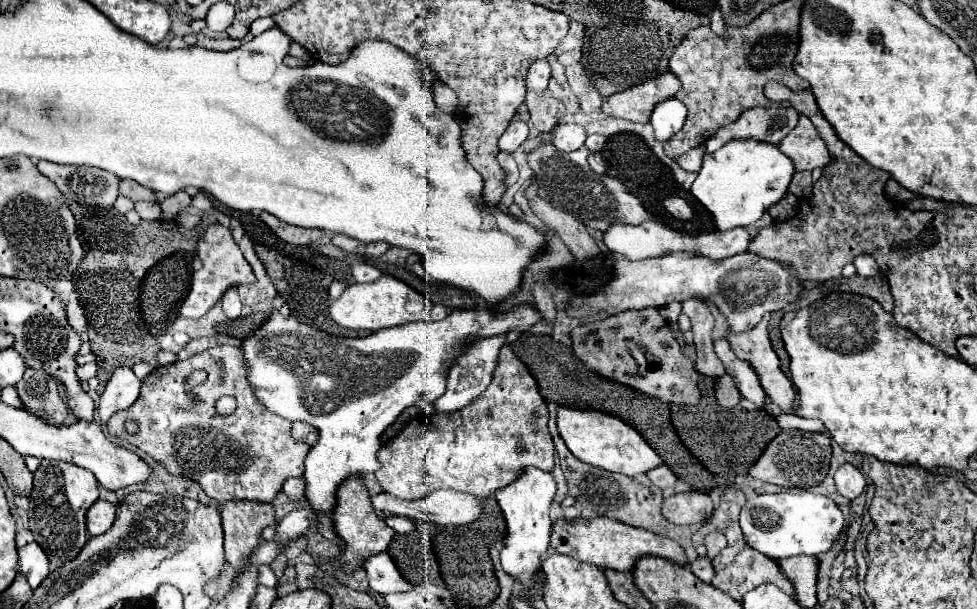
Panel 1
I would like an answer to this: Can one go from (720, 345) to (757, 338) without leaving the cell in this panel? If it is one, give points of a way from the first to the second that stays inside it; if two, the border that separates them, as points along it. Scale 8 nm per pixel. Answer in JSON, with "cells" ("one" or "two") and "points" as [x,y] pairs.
{"cells":"two","points":[[726,339],[729,341],[733,352],[739,358],[748,360],[753,365],[754,371],[757,371],[759,375],[761,386],[766,392],[767,400]]}

